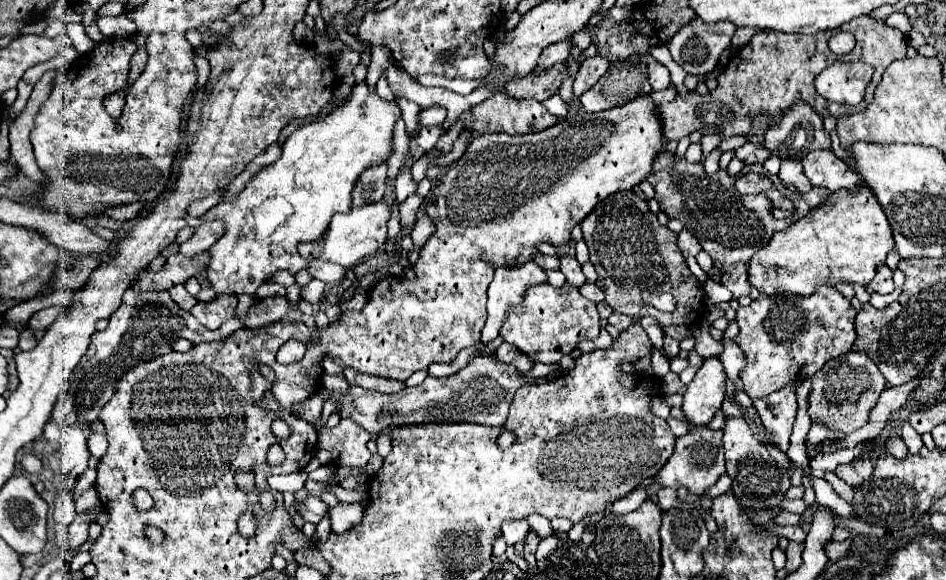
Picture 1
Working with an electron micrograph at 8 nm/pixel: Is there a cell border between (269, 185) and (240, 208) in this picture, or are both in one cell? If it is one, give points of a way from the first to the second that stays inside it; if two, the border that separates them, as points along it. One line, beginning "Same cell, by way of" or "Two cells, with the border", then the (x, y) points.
Same cell, by way of (256, 201)

